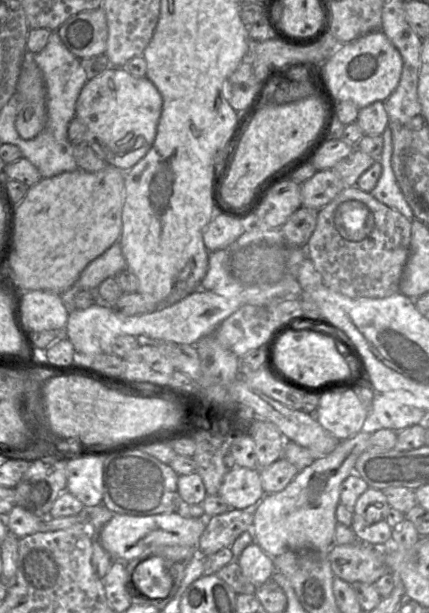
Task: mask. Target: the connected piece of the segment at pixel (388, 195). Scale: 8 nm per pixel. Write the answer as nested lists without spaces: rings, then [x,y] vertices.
[[[386,127],[381,134],[383,138],[383,149],[379,157],[382,173],[370,194],[381,203],[398,211],[409,220],[413,220],[412,209],[406,202],[397,182],[391,165],[393,152],[392,134]]]

